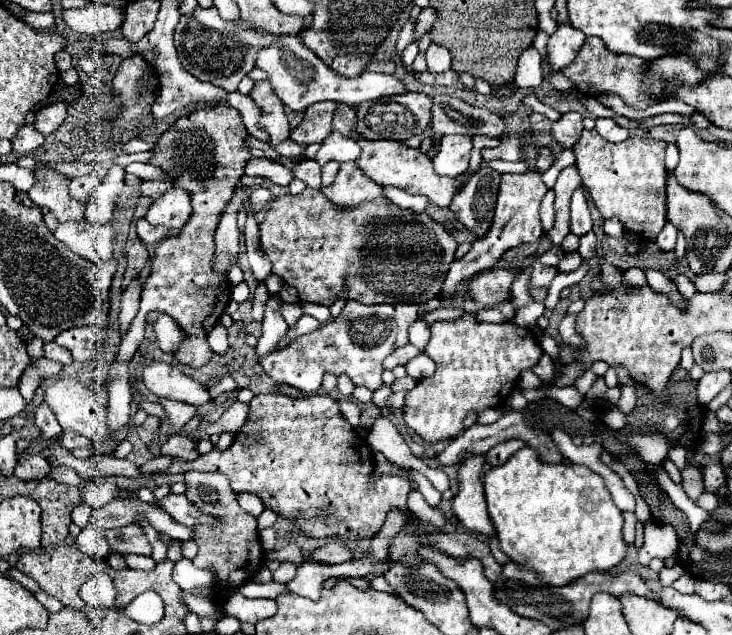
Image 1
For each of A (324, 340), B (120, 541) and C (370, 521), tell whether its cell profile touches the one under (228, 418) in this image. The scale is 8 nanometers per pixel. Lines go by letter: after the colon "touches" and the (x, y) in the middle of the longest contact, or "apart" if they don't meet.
A: apart
B: apart
C: touches (246, 422)

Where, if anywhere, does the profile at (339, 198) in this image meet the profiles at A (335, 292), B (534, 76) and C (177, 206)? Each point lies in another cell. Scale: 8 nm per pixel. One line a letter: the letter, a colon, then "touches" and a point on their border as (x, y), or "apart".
A: touches (352, 208)
B: apart
C: apart

